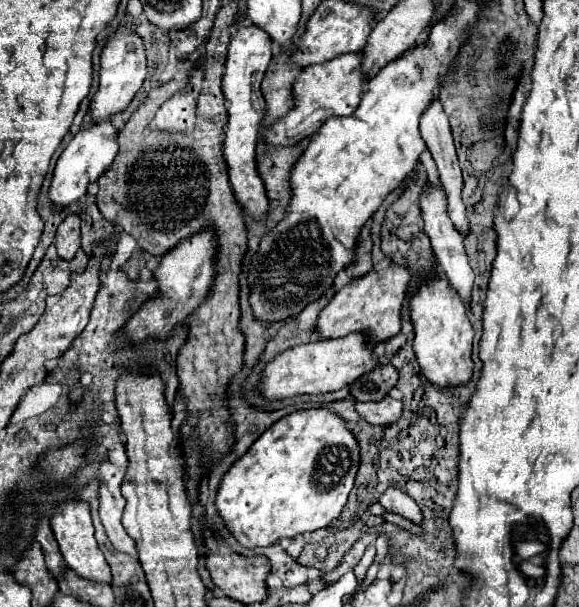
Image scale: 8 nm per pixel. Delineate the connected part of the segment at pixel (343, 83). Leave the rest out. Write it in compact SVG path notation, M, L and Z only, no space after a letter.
M357 51L357 53L337 55L333 57L333 61L327 61L327 63L305 67L293 83L295 109L289 111L277 123L273 123L273 127L265 131L265 139L273 145L287 145L289 133L295 133L295 141L301 141L305 137L311 137L323 125L325 119L351 115L357 109L365 93L365 85L369 81L369 77L361 69L361 61L363 61L363 51Z

